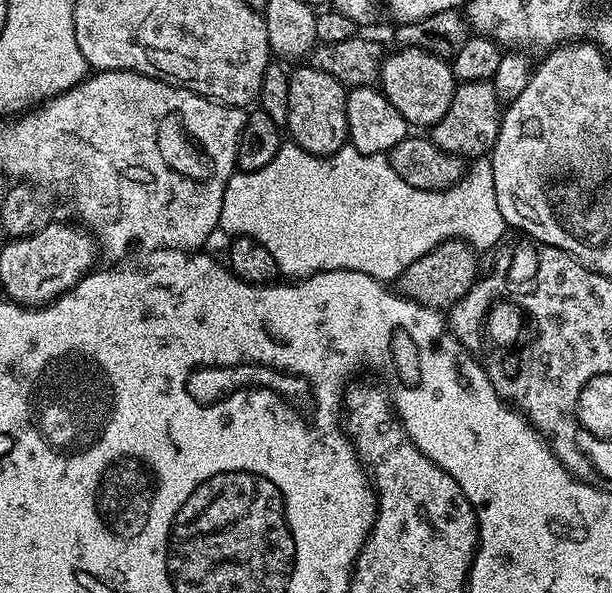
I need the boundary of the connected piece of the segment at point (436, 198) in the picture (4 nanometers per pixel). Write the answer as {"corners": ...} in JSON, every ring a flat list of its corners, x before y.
{"corners":[[295,142,281,143,280,149,266,166,253,173,241,172,239,170,232,173,228,180,228,185,222,198,222,214,220,215,220,228,228,231,232,236,249,236,254,238,254,242,262,242,266,250,270,250,277,269,284,272,288,278,303,278,313,276,319,272,337,272,338,270,350,270,351,272,361,272,370,274,370,278,385,282,399,281,400,276,422,254,434,250,444,240,455,240,457,238,467,240,473,248,483,250,492,248,506,233,506,225,502,218,502,210,498,210,498,194,494,194,494,170,492,169,491,159,476,158,471,161,470,171,463,180,455,184,453,188,447,188,445,192,431,192,430,190,414,190,414,186,406,186,398,174,394,174,394,166,390,166,387,155,383,152,378,154,362,154,357,148,345,146,339,148,337,152,329,156,315,156,306,150,299,148]]}

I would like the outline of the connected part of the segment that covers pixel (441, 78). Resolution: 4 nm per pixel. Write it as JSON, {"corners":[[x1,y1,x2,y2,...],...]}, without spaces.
{"corners":[[401,47,395,50,381,61,378,75,381,92,411,127,431,128,446,114,453,101,457,81,451,65,443,57,422,51,421,48]]}

